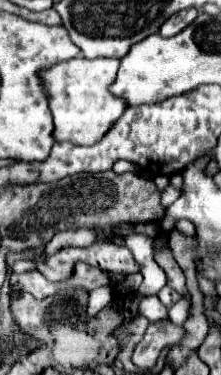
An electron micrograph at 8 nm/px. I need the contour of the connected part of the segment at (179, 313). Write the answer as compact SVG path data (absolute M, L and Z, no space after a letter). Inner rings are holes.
M180 300L178 304L174 304L168 310L168 318L172 323L182 326L186 320L186 310L184 310L184 300Z

